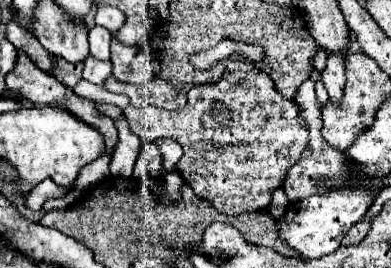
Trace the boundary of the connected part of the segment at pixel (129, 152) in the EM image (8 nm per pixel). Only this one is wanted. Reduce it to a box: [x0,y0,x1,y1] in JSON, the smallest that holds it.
[111,115,141,179]

